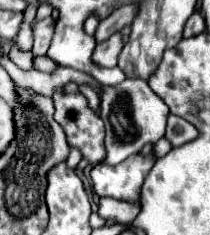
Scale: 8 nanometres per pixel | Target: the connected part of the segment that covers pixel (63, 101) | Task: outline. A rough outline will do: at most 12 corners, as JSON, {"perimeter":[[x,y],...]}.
{"perimeter":[[54,92],[54,118],[88,162],[104,160],[104,124],[82,94]]}

